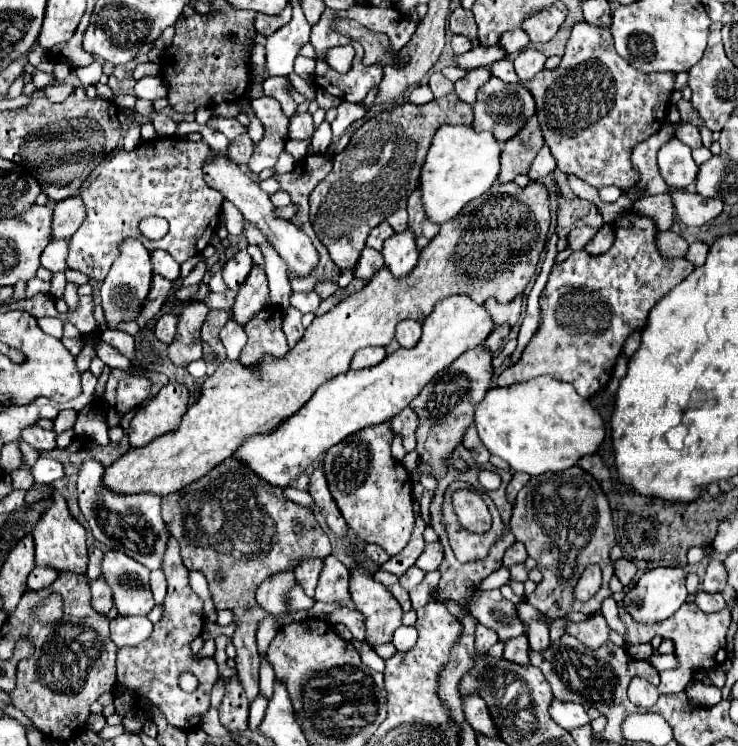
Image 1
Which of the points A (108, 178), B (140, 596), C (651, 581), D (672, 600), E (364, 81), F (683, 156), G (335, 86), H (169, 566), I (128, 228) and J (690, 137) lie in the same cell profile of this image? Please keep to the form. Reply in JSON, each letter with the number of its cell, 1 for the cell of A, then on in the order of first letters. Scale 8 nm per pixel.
{"A":1,"B":2,"C":3,"D":3,"E":4,"F":5,"G":4,"H":6,"I":1,"J":7}

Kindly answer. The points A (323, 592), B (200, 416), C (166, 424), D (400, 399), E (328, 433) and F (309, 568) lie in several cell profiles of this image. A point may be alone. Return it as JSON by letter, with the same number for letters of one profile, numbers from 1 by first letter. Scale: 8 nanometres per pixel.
{"A":1,"B":2,"C":3,"D":4,"E":4,"F":5}

